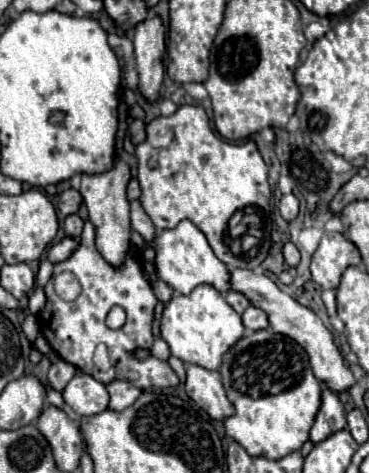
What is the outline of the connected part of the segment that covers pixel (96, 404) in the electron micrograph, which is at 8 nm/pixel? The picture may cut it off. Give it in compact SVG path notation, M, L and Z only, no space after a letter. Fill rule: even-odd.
M86 373L74 375L70 383L64 387L62 397L78 415L96 415L108 409L106 387Z

